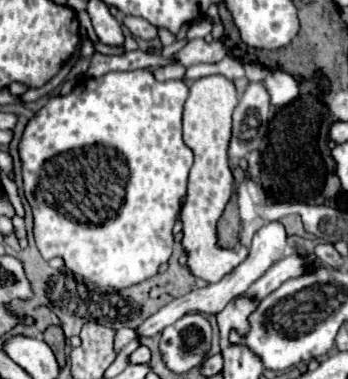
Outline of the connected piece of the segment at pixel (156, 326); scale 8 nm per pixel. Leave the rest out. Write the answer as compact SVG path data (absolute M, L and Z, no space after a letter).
M279 221L265 223L265 225L255 233L255 237L253 237L253 245L251 245L251 249L249 249L249 257L247 257L233 273L229 273L229 277L223 277L219 283L209 283L209 285L203 287L203 289L195 289L195 291L191 291L191 293L187 293L187 295L171 301L169 305L165 305L159 313L155 313L153 317L149 317L143 325L139 325L139 327L135 329L137 339L141 341L141 339L145 339L145 337L159 335L167 325L175 323L177 319L181 319L181 317L187 315L187 313L205 313L205 315L217 315L217 313L221 313L229 301L233 301L235 297L243 295L243 293L247 291L247 287L249 287L253 281L257 281L257 277L261 277L261 273L265 273L271 265L275 265L275 263L285 255L285 237L287 237L287 235L285 235L285 229L283 229L283 225L281 225Z

